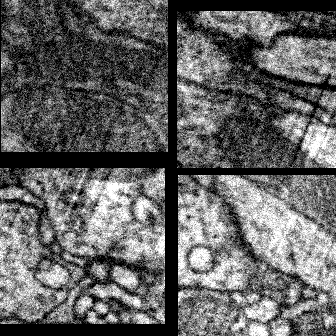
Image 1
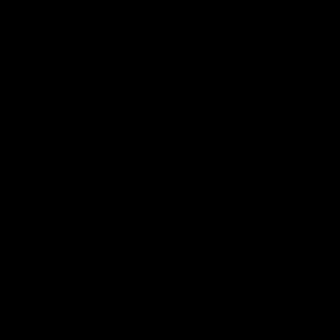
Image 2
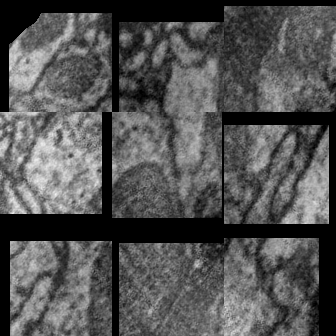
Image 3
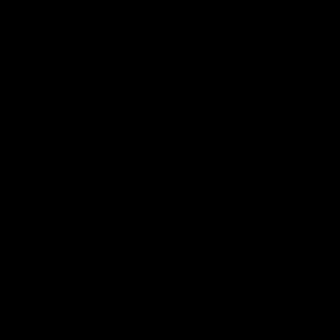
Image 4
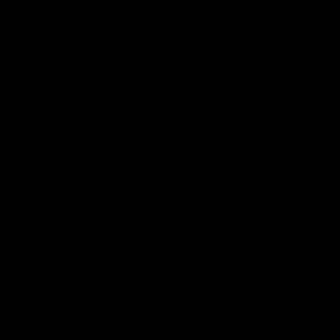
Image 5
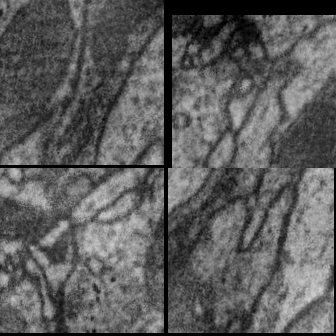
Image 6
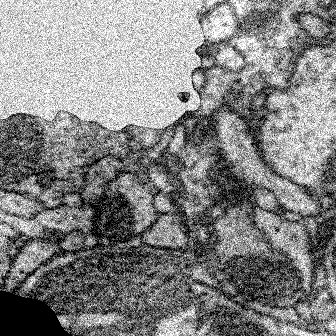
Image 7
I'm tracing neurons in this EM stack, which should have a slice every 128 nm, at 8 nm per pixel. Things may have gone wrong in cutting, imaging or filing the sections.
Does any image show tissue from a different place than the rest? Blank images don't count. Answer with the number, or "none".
7

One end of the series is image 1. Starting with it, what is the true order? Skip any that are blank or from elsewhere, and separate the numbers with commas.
1, 3, 6

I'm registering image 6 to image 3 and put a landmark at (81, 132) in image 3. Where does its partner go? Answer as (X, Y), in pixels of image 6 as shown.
(90, 297)

